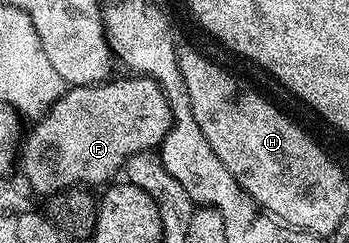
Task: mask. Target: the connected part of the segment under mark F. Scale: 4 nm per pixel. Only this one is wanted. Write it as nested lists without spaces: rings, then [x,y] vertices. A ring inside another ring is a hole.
[[[113,78],[111,81],[95,83],[89,87],[69,86],[64,96],[31,124],[29,131],[27,128],[18,147],[18,171],[24,174],[25,181],[38,194],[51,197],[77,185],[96,189],[99,183],[111,184],[121,174],[127,159],[159,148],[166,133],[172,128],[172,110],[168,98],[152,79],[124,78],[128,79]]]

